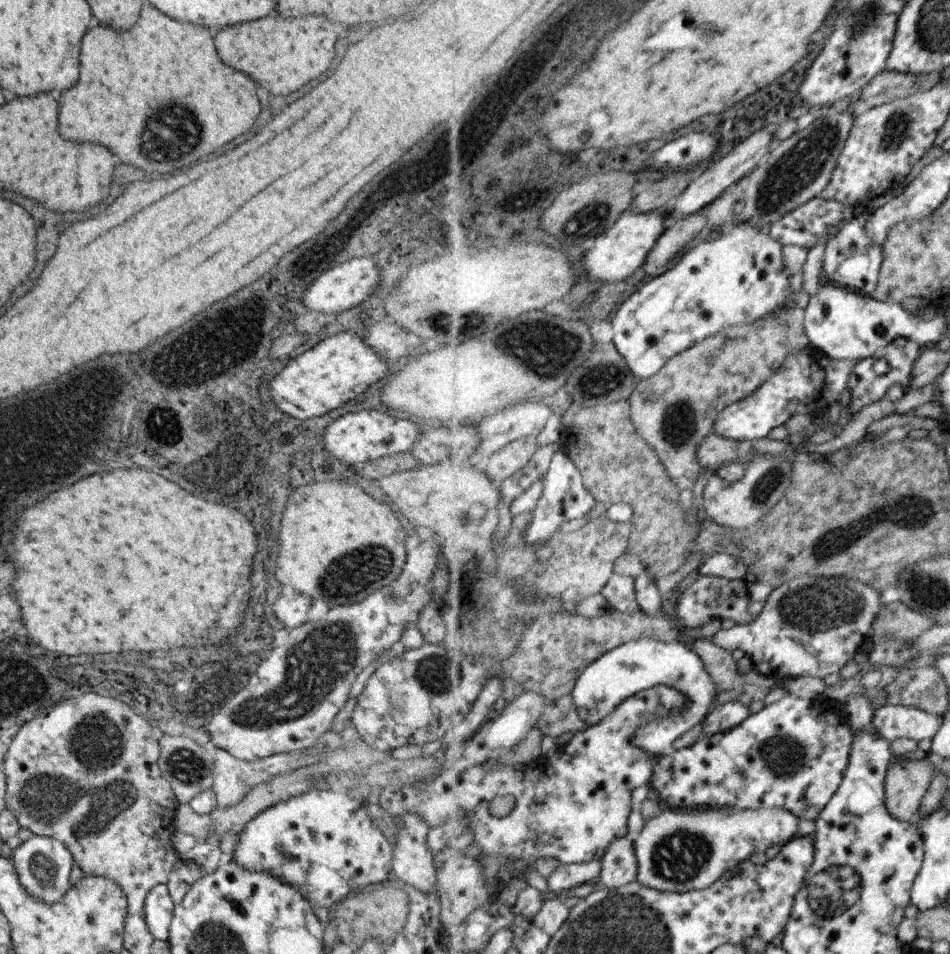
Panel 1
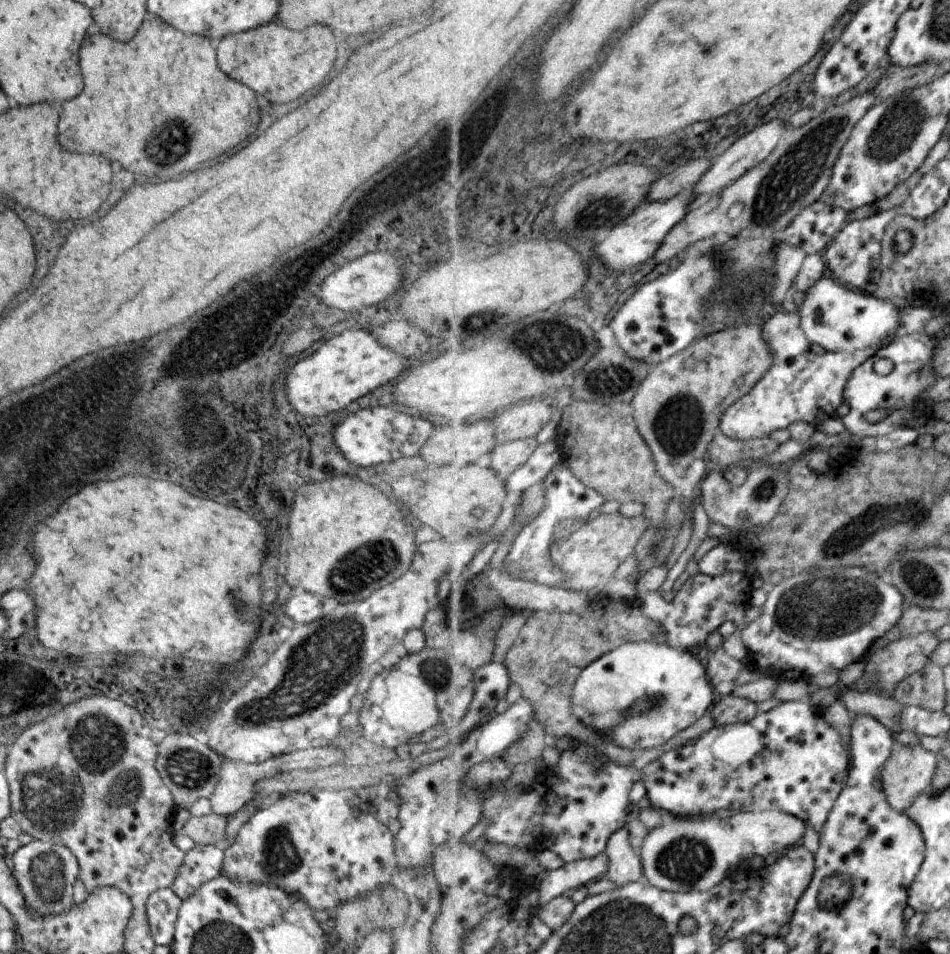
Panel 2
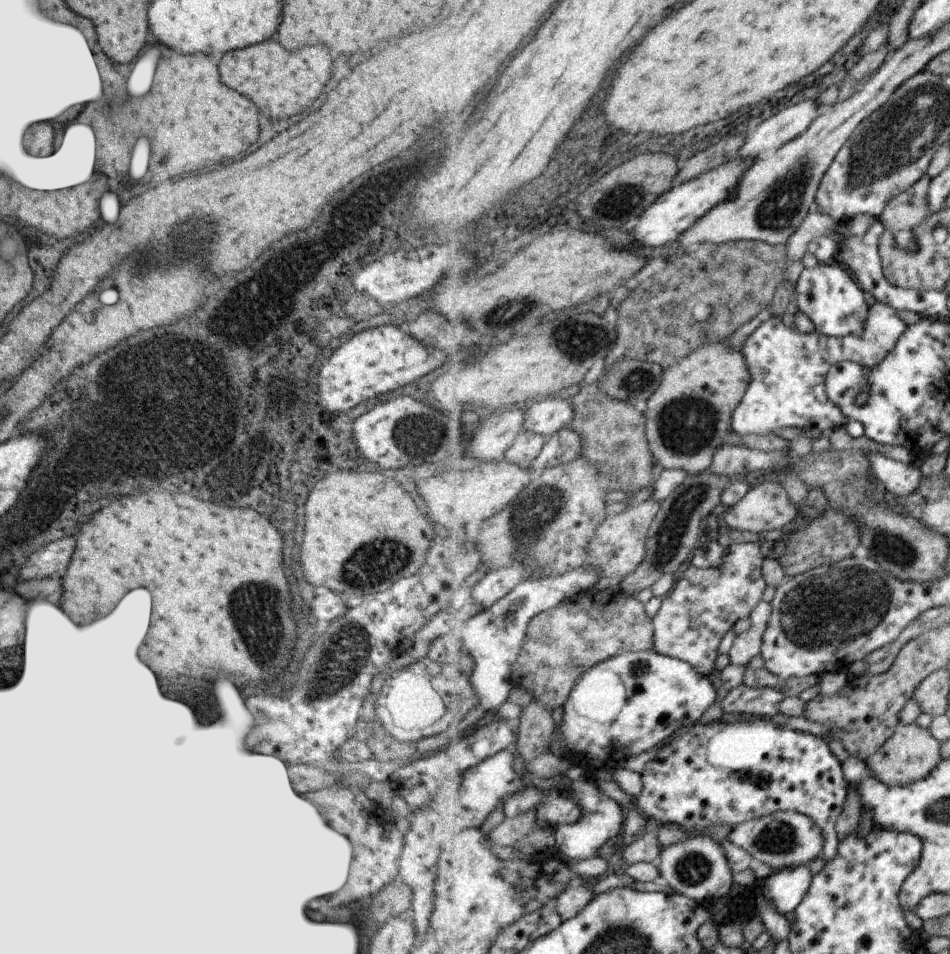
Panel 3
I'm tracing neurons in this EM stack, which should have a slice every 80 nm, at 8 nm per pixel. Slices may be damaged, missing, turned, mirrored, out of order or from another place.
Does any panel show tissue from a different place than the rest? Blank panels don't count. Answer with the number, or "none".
none

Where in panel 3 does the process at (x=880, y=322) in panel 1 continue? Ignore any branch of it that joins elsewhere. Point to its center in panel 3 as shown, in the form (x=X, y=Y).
(x=828, y=294)

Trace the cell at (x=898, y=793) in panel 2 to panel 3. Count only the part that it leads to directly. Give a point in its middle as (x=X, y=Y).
(x=911, y=756)

